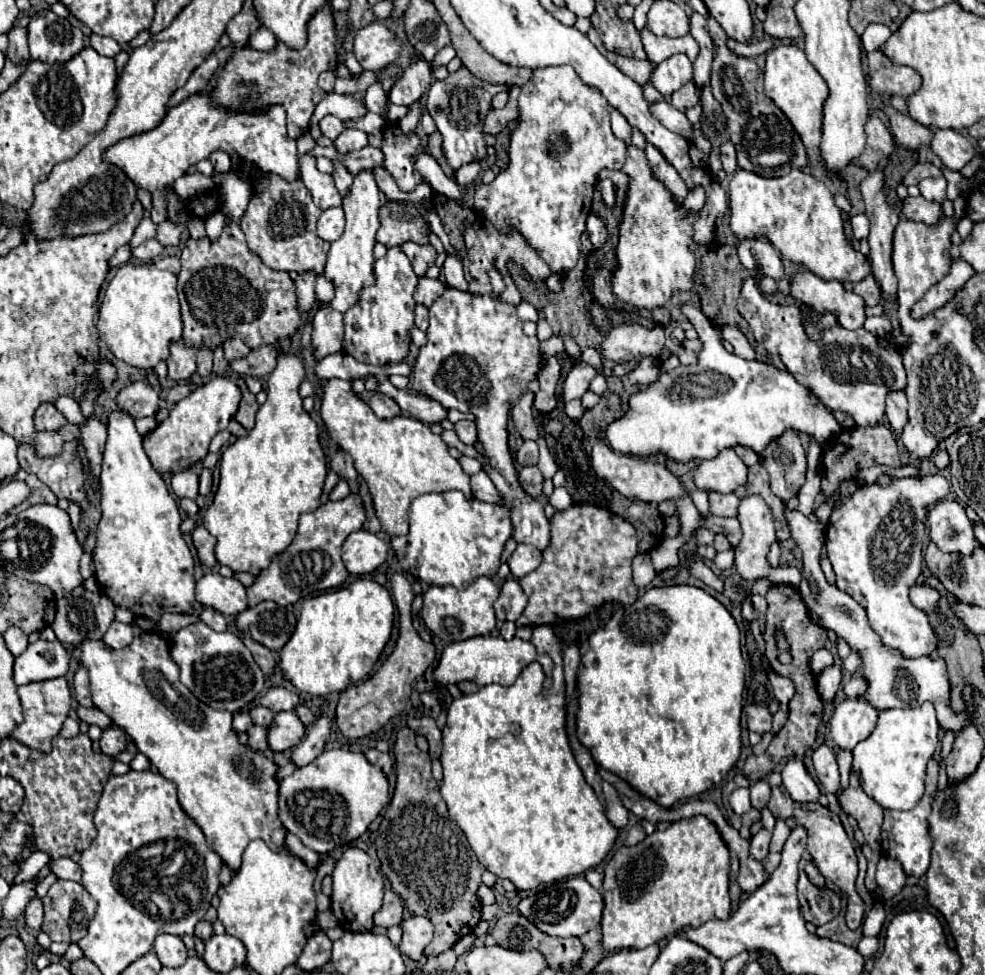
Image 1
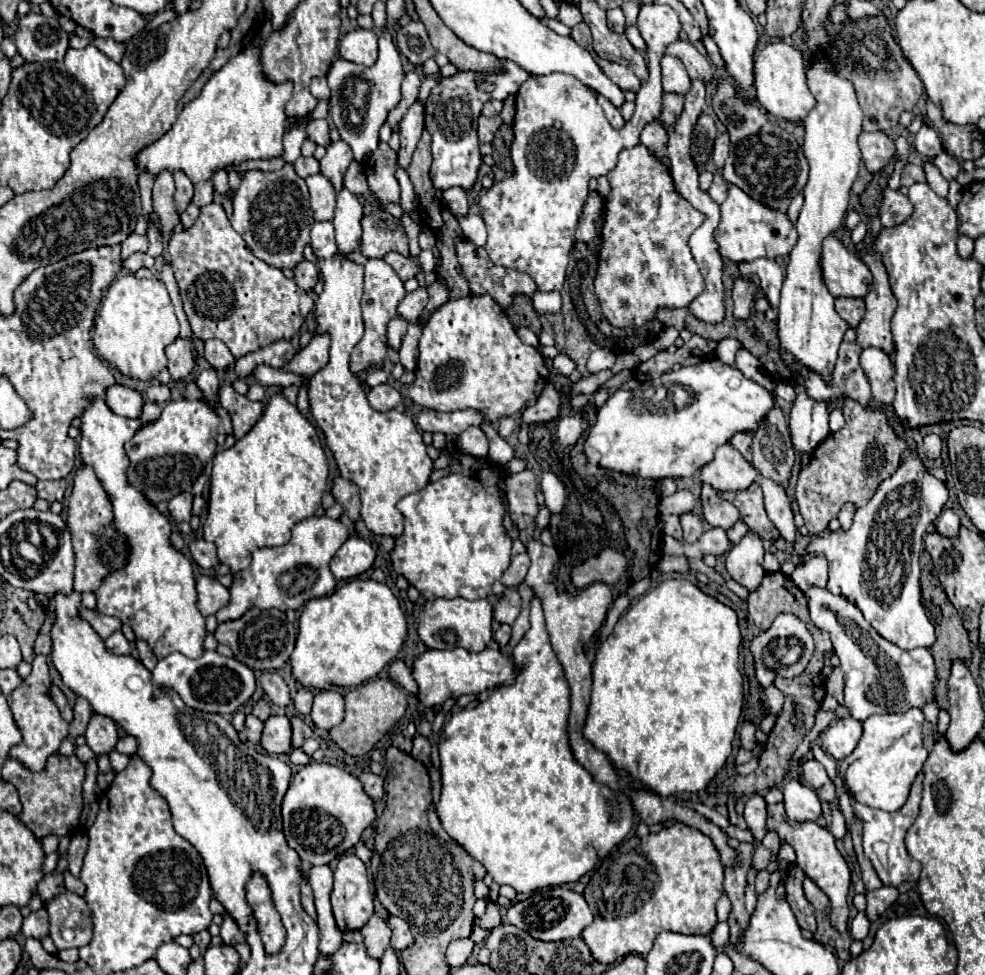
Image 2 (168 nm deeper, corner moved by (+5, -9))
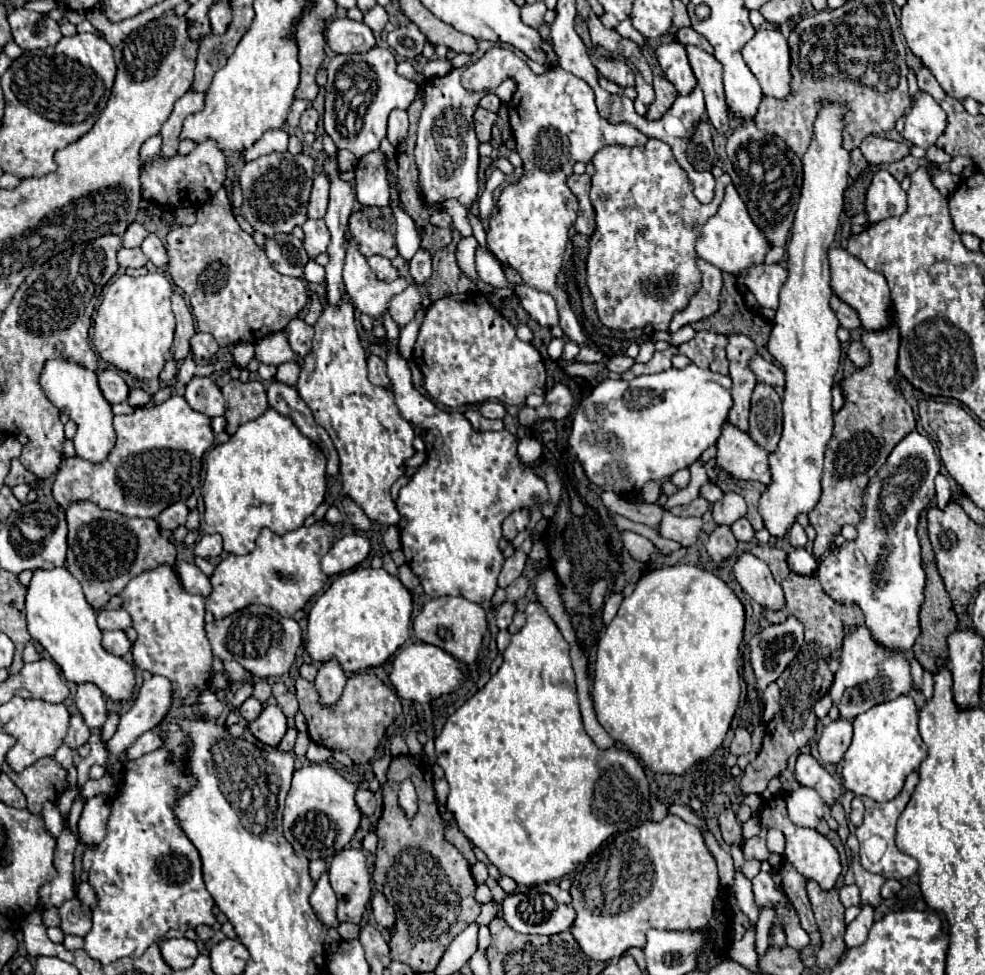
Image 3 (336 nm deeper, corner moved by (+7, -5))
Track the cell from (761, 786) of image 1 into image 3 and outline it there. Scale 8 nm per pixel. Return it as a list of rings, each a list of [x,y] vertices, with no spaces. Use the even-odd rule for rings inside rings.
[[[754,836],[754,838],[746,840],[746,844],[742,846],[742,852],[744,852],[744,858],[746,860],[752,860],[752,858],[766,860],[770,856],[770,852],[766,848],[766,840],[760,838],[760,836]]]

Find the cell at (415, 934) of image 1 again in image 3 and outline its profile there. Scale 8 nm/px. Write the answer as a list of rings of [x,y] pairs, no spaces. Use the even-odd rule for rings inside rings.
[[[376,892],[374,898],[372,898],[372,912],[374,912],[374,918],[376,918],[376,922],[380,926],[384,926],[386,930],[394,928],[394,924],[396,924],[396,912],[388,904],[388,900],[384,900],[384,896],[380,896],[380,892]]]

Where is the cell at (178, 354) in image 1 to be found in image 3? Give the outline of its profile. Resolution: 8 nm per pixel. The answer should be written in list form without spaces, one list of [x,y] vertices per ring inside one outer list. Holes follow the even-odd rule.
[[[174,292],[174,296],[172,296],[172,310],[176,316],[176,332],[174,332],[172,352],[174,352],[174,360],[182,362],[190,354],[190,338],[196,334],[196,328],[194,328],[192,312],[178,292]]]

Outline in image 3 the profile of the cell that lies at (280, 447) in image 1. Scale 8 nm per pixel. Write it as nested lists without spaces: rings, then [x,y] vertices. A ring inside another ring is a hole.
[[[268,408],[260,418],[242,424],[226,442],[210,450],[202,486],[206,534],[220,534],[228,554],[246,556],[254,550],[254,540],[266,526],[274,534],[284,534],[304,524],[326,492],[326,456],[296,424]]]

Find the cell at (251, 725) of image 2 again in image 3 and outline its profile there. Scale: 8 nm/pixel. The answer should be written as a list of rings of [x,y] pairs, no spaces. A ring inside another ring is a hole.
[[[252,696],[240,706],[240,714],[242,714],[242,718],[244,718],[246,722],[256,720],[256,718],[260,716],[260,712],[262,712],[262,704],[260,704],[256,698],[252,698]]]

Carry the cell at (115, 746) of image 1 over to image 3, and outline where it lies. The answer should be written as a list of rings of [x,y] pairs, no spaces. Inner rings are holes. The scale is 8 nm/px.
[[[80,684],[76,692],[76,706],[90,732],[102,730],[108,718],[108,708],[102,692],[94,684]]]

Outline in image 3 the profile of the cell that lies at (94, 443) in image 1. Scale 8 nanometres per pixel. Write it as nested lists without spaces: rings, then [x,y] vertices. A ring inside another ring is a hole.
[[[72,502],[66,508],[68,520],[68,572],[82,584],[86,600],[94,608],[106,606],[106,602],[124,590],[132,576],[156,568],[156,564],[174,564],[176,548],[162,536],[156,520],[152,518],[128,518],[124,514],[102,510],[94,502]]]

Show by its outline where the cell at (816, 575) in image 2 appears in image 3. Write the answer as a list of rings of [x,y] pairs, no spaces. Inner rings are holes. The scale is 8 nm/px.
[[[892,312],[892,322],[882,330],[864,330],[860,342],[872,356],[868,368],[856,370],[850,378],[844,378],[840,388],[844,396],[844,406],[834,414],[834,434],[826,448],[824,476],[822,476],[822,496],[818,504],[808,512],[808,520],[816,530],[814,558],[822,558],[826,548],[832,544],[836,534],[844,524],[858,524],[862,512],[862,494],[872,476],[886,462],[894,446],[916,428],[916,420],[910,404],[902,398],[892,382],[896,376],[896,360],[900,334],[896,326],[896,314]]]

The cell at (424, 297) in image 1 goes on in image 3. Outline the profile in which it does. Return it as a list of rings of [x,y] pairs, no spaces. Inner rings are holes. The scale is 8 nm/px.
[[[410,284],[404,292],[396,294],[392,300],[390,300],[390,306],[388,306],[388,312],[392,316],[392,320],[398,324],[398,326],[406,326],[414,314],[420,310],[420,292],[418,292],[418,284]]]

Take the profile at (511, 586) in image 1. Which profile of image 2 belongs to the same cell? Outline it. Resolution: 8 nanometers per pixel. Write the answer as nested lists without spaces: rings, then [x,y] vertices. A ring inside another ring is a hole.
[[[506,588],[502,598],[493,606],[493,619],[502,624],[512,625],[520,614],[520,594],[516,588]]]

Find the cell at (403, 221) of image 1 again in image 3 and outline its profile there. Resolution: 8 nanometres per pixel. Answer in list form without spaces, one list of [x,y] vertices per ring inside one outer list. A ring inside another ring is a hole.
[[[362,208],[350,216],[352,240],[356,240],[358,250],[368,258],[382,254],[394,258],[398,254],[394,236],[396,224],[392,220],[392,208]]]

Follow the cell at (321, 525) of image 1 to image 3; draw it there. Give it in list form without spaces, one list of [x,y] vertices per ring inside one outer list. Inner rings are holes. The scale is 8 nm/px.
[[[326,520],[314,522],[312,526],[300,526],[284,536],[264,528],[256,540],[256,548],[248,556],[230,554],[216,566],[210,576],[212,594],[206,600],[206,610],[210,610],[214,618],[224,618],[248,604],[264,604],[276,608],[282,616],[292,616],[296,610],[304,608],[312,596],[324,590],[328,576],[322,572],[320,560],[332,544],[334,526]]]

